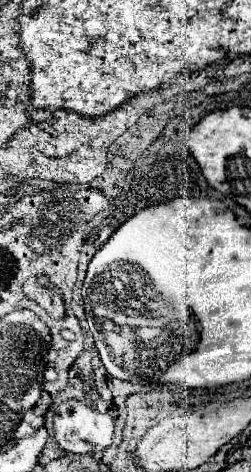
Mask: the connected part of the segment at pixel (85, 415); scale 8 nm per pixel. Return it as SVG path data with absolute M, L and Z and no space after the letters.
M67 400L57 406L53 428L57 442L65 452L93 454L109 448L113 442L111 416L77 400Z

